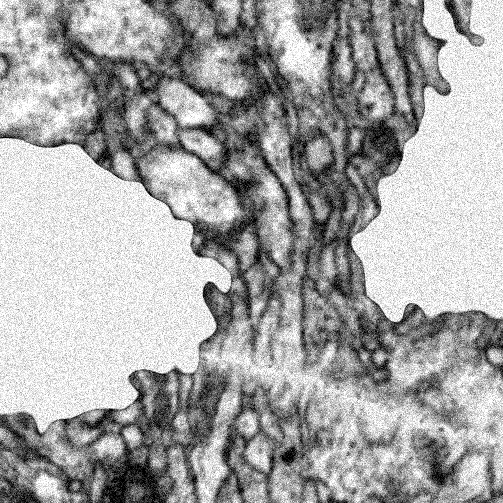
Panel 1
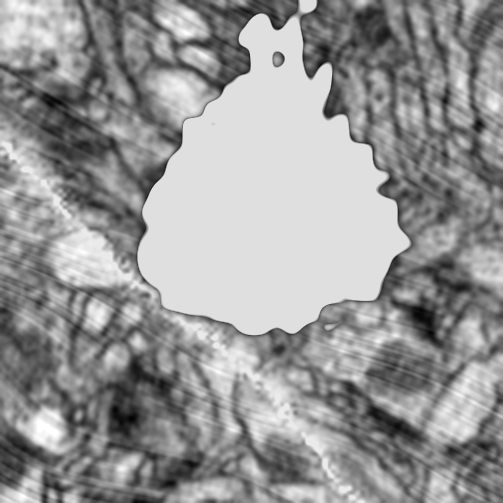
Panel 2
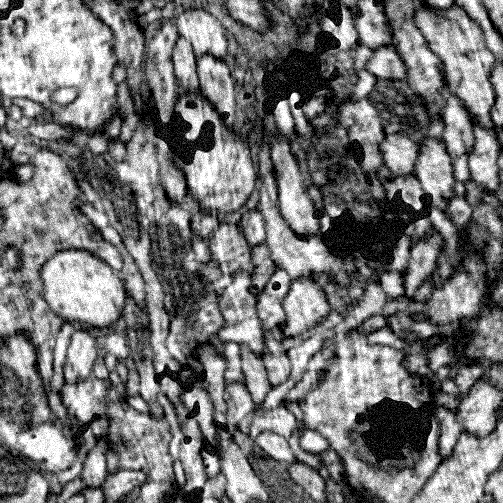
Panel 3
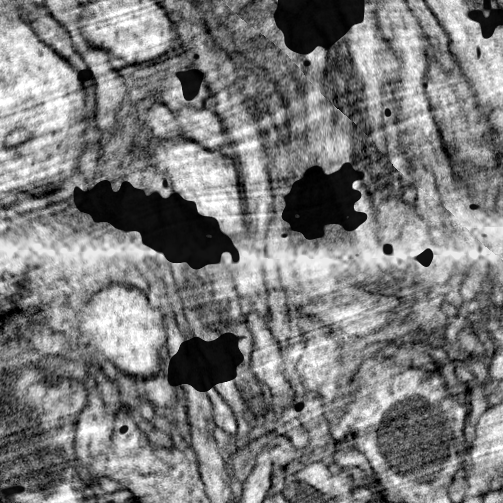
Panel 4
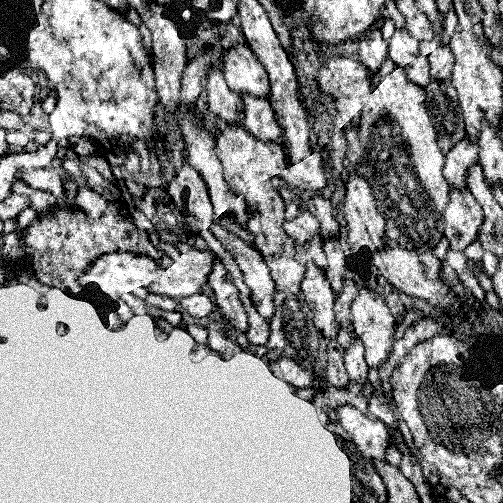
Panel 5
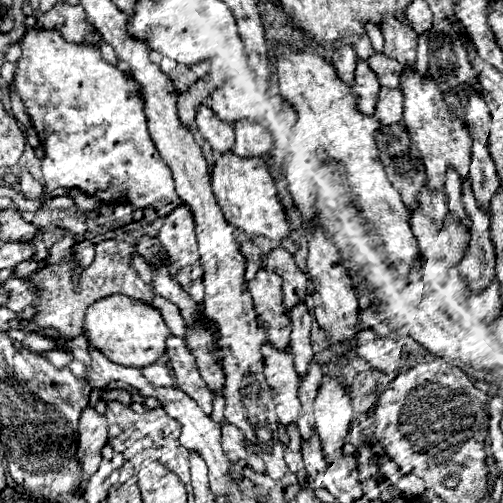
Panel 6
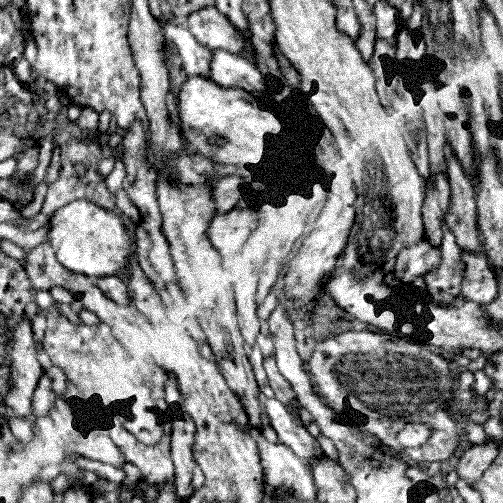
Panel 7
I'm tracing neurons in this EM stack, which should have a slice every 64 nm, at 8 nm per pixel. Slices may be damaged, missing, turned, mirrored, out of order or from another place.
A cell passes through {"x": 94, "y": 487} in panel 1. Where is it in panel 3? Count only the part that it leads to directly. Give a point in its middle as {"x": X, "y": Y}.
{"x": 95, "y": 466}

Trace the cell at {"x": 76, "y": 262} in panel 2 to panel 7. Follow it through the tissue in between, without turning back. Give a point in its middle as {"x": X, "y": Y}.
{"x": 90, "y": 240}

